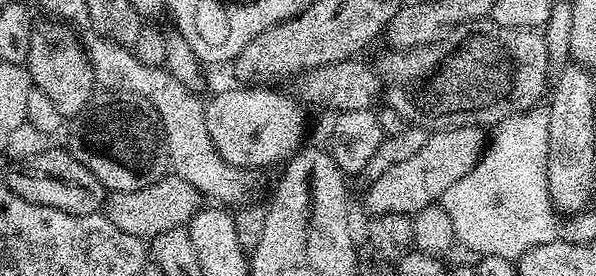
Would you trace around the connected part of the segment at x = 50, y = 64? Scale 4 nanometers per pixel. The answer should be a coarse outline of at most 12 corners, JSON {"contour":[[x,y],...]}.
{"contour":[[38,20],[25,65],[62,119],[97,80],[74,26]]}

